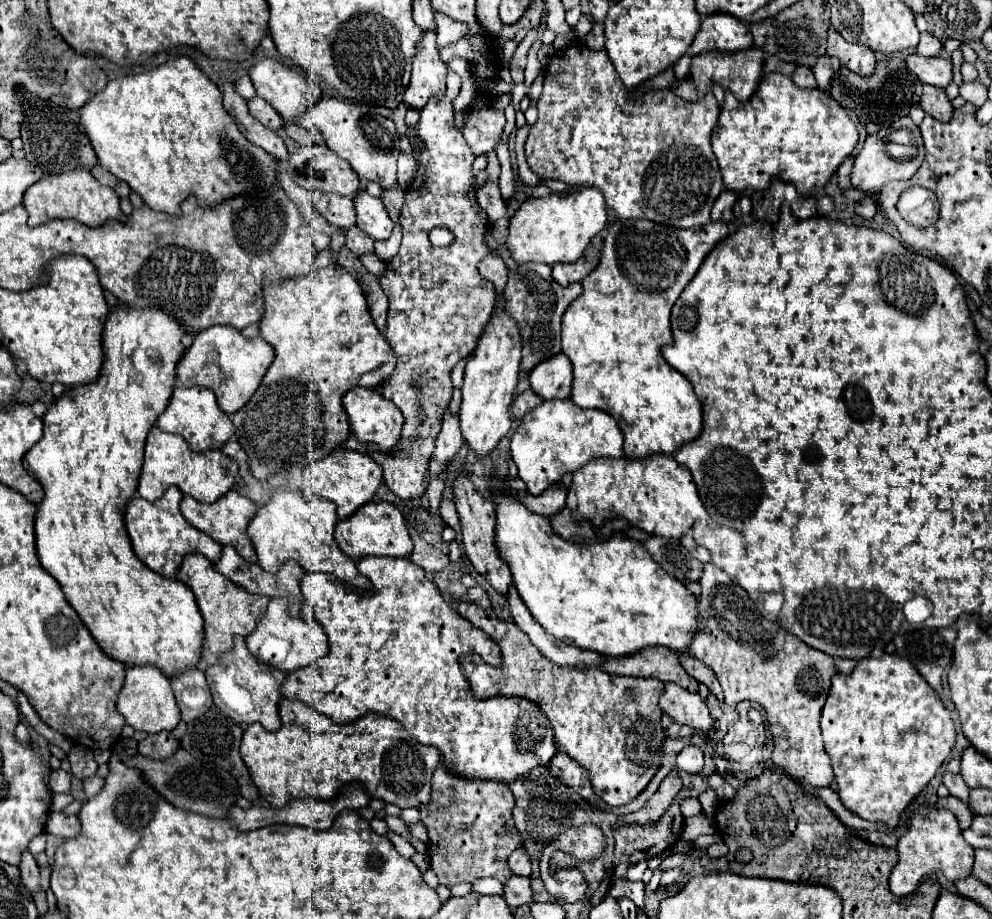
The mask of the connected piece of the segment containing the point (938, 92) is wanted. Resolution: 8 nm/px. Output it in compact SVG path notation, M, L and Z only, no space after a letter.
M924 85L920 107L924 109L926 115L932 115L934 119L944 121L944 123L950 121L952 113L954 113L952 103L946 97L946 93L942 89L938 89L938 87L932 87L932 85Z

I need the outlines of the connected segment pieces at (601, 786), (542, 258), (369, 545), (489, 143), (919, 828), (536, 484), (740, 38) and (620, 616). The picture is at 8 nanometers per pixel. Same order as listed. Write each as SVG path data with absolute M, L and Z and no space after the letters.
M462 601L456 609L502 649L500 667L486 665L478 655L462 657L462 671L476 699L522 697L540 705L552 723L558 751L588 771L596 795L606 805L616 807L636 799L660 769L660 757L656 755L662 751L664 729L660 725L662 711L658 699L664 683L658 679L608 675L594 667L558 667L532 645L518 625L490 617L474 603Z
M596 187L552 193L542 199L526 199L510 219L506 247L516 263L576 263L594 235L606 227L606 201Z
M382 501L382 503L366 503L352 517L338 521L336 525L336 543L338 547L354 561L360 561L362 555L378 555L378 557L406 557L412 553L412 539L404 525L402 513Z
M486 103L484 109L468 113L466 127L462 133L472 151L476 151L476 155L482 155L494 151L504 125L506 125L504 113L496 111L490 103Z
M920 807L914 813L914 817L910 819L910 827L908 827L906 835L900 837L896 849L900 853L900 859L890 875L890 891L896 897L914 893L918 883L936 871L940 871L948 881L960 881L972 873L974 849L964 841L962 831L960 831L952 811Z
M570 399L544 401L540 407L534 407L512 435L512 459L530 495L540 495L566 473L576 473L594 459L620 459L622 455L620 427L612 415L606 411L584 411Z
M716 13L702 19L700 31L690 47L690 55L702 51L744 51L752 47L750 29L736 17Z
M494 479L494 503L496 503L496 545L502 557L508 561L514 585L530 609L532 617L542 629L554 635L566 645L574 645L586 651L596 651L604 657L626 657L640 653L648 647L666 647L674 655L690 655L692 639L704 629L698 615L698 599L664 569L644 549L642 543L614 533L612 539L590 547L564 541L550 527L546 517L534 515L516 497L500 493L500 481Z

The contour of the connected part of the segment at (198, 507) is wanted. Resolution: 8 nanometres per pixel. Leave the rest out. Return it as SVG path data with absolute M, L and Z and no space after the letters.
M232 489L232 491L228 491L226 495L222 495L216 503L206 505L206 503L200 503L200 501L196 501L196 499L192 499L192 497L186 495L186 497L182 499L180 509L182 509L184 519L186 519L192 527L196 527L198 531L210 535L210 537L212 537L216 543L220 543L220 545L232 545L244 561L248 561L248 563L254 563L254 561L256 561L254 545L252 545L252 541L250 541L248 535L246 535L246 525L250 523L252 515L256 515L256 505L254 505L248 497L244 497L244 495L240 495L240 493L236 493L236 491Z

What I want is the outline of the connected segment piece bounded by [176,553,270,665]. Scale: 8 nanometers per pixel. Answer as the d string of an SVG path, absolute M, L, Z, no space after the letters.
M190 553L184 557L176 579L180 579L192 589L192 593L196 595L200 613L204 617L204 631L206 631L204 651L202 651L204 665L218 663L220 655L234 647L234 637L238 635L246 637L256 627L258 619L264 613L264 607L270 603L270 597L254 595L244 591L242 587L234 587L234 583L224 579L224 575L220 575L218 571L214 571L212 563L208 563L208 559L200 553Z

